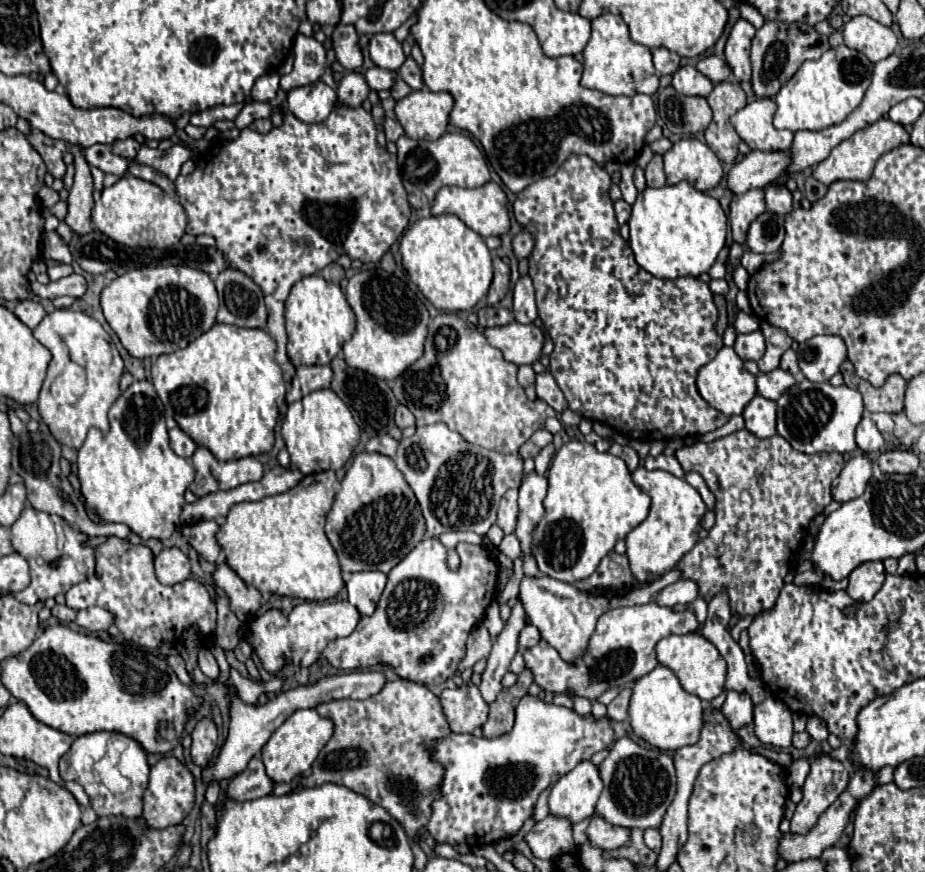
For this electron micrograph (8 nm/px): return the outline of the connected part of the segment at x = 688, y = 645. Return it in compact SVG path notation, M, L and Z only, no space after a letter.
M690 632L684 636L668 636L658 642L656 654L658 654L660 664L668 666L678 676L682 688L690 694L696 694L700 700L710 702L724 690L726 662L720 656L720 652L716 650L716 646L712 642L708 642L702 634Z

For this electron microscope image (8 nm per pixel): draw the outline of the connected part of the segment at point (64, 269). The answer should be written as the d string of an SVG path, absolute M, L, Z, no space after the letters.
M54 265L49 267L47 274L51 281L59 280L62 277L66 277L74 272L71 265Z

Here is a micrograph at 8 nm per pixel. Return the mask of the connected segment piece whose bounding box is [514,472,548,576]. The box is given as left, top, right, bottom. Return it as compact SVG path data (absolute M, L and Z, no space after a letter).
M530 472L520 486L520 498L518 498L520 514L516 520L514 534L520 540L526 576L540 576L536 560L532 558L532 530L536 528L536 522L544 518L542 500L546 496L546 490L548 490L548 480L544 476L538 476L536 472Z

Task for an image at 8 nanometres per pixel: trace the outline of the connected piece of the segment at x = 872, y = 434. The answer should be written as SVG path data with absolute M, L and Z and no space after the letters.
M862 418L856 428L856 444L864 454L872 454L880 450L880 446L884 444L884 438L880 430L868 418Z

